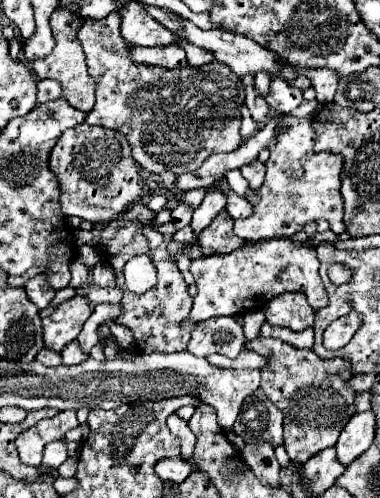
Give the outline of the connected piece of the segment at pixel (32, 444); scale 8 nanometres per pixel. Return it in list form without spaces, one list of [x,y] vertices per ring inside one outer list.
[[[67,409],[63,413],[57,413],[51,419],[43,419],[37,425],[33,425],[31,429],[23,431],[17,437],[17,451],[19,457],[25,465],[31,467],[39,467],[41,465],[41,457],[43,457],[43,447],[51,441],[63,439],[65,433],[73,427],[77,427],[77,415],[75,409]]]

